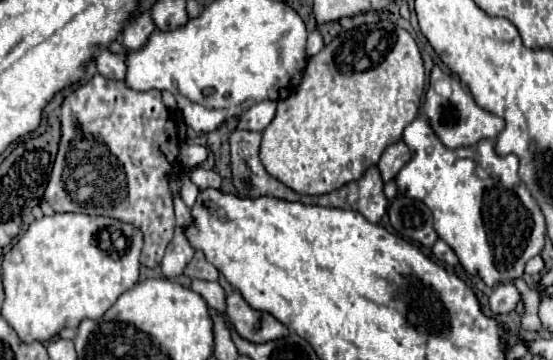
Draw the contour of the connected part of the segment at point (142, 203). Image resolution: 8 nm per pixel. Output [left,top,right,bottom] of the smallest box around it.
[44,73,182,269]

